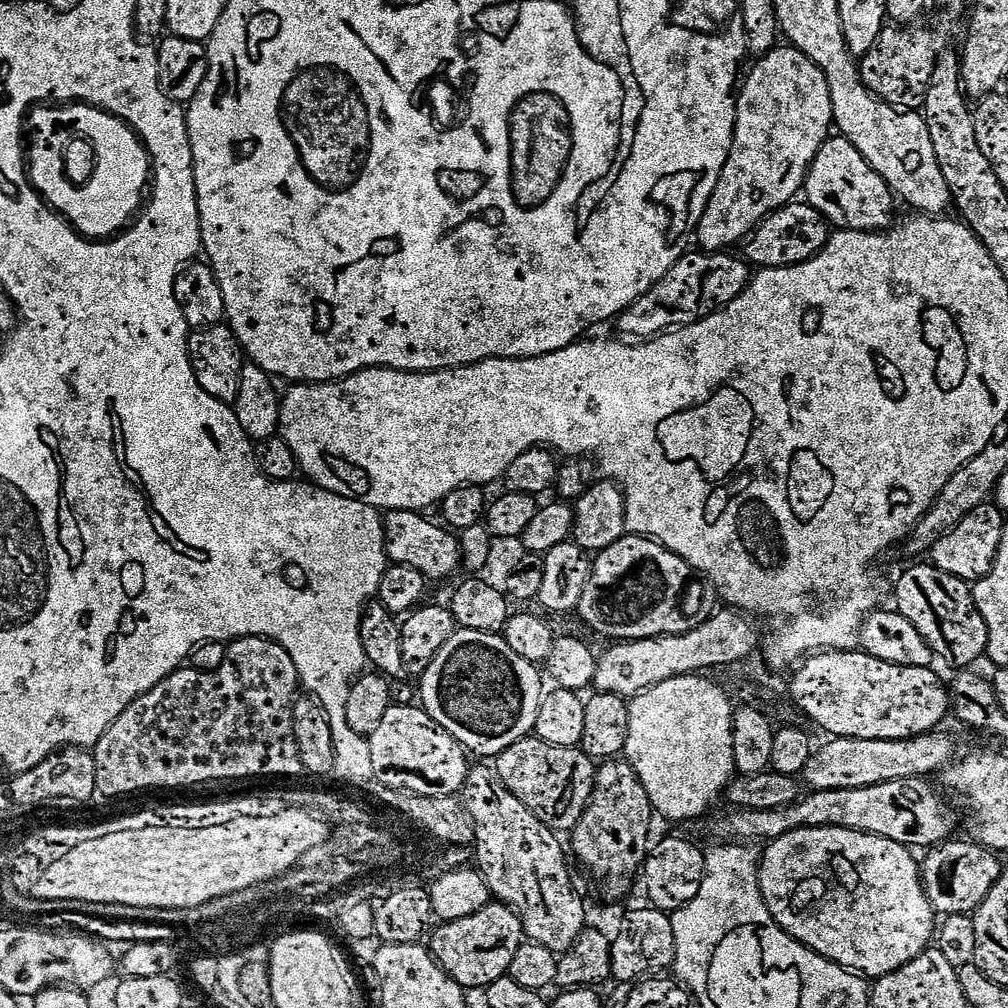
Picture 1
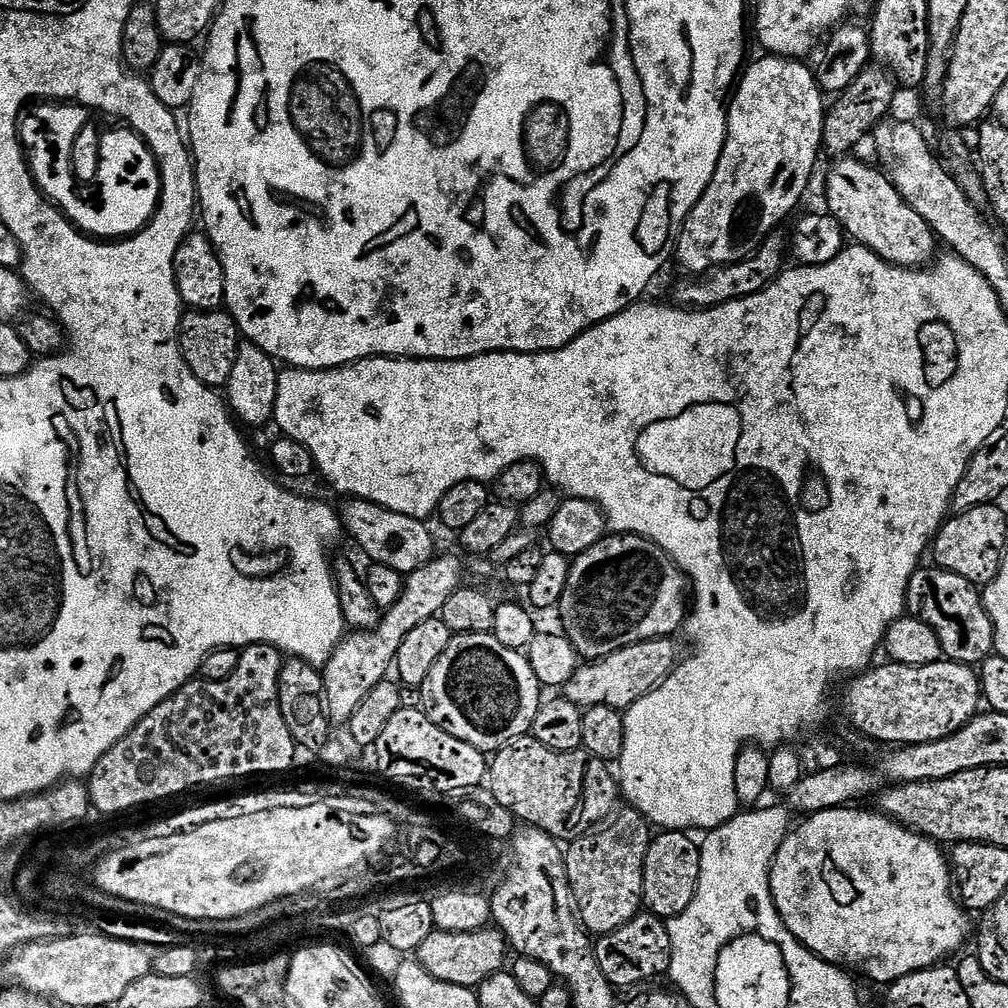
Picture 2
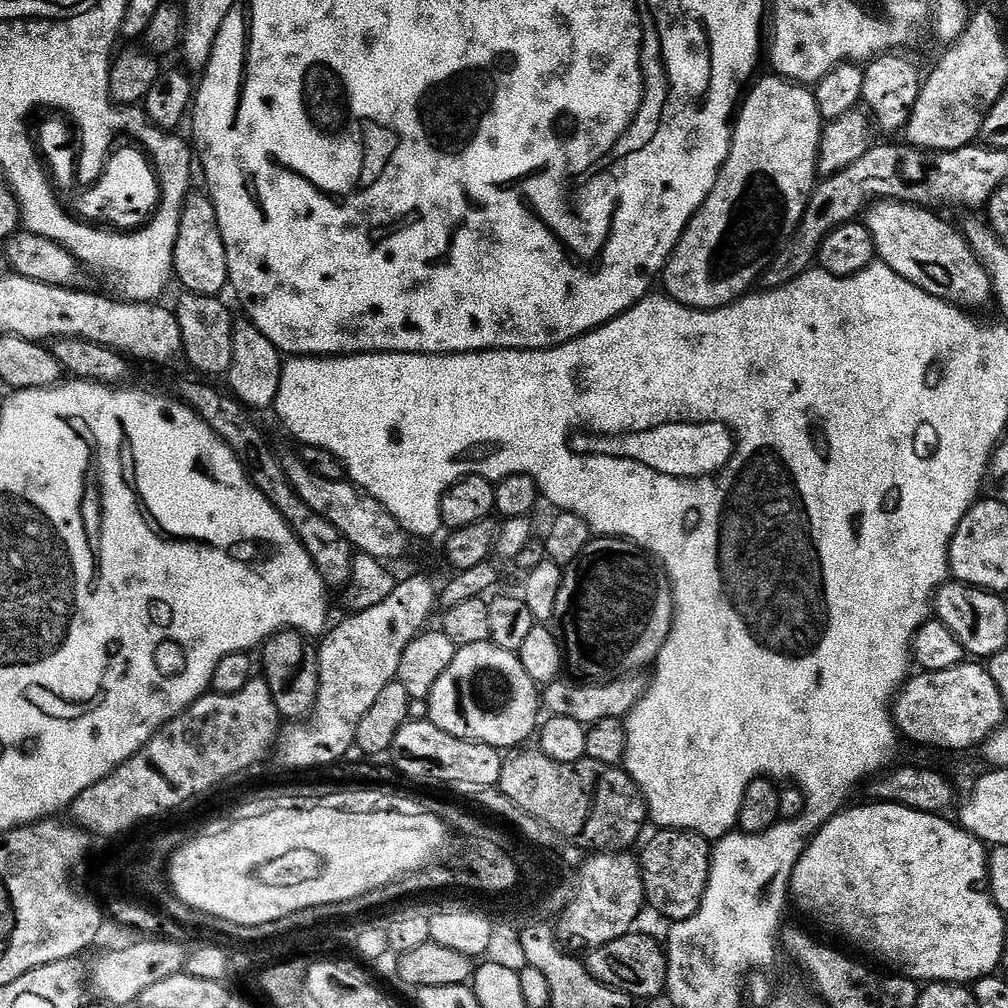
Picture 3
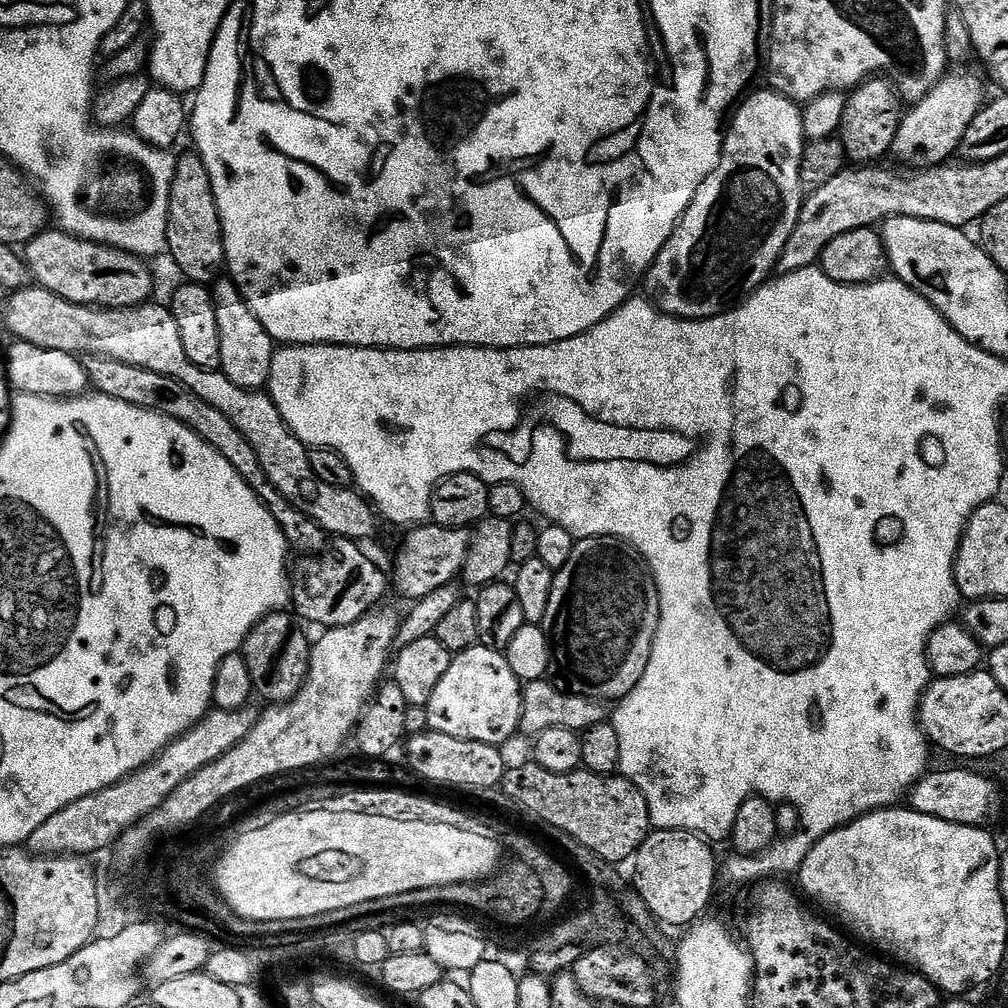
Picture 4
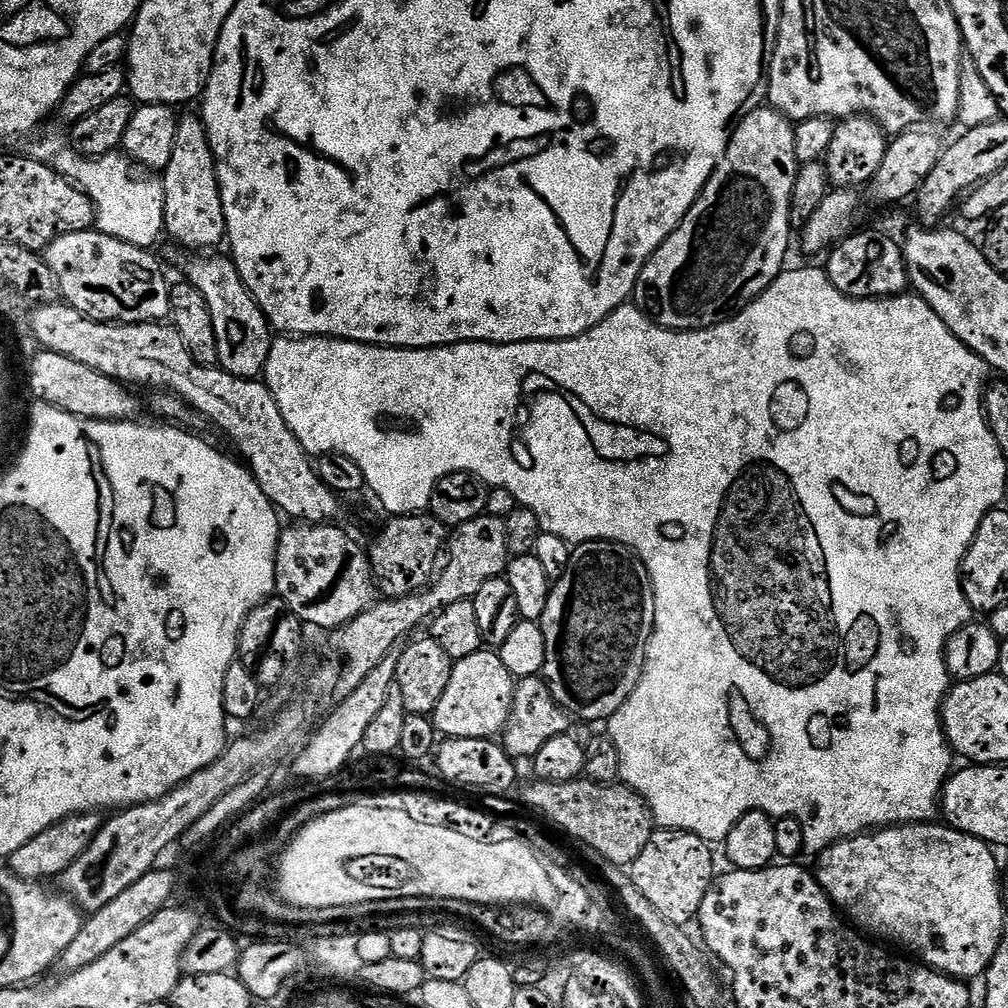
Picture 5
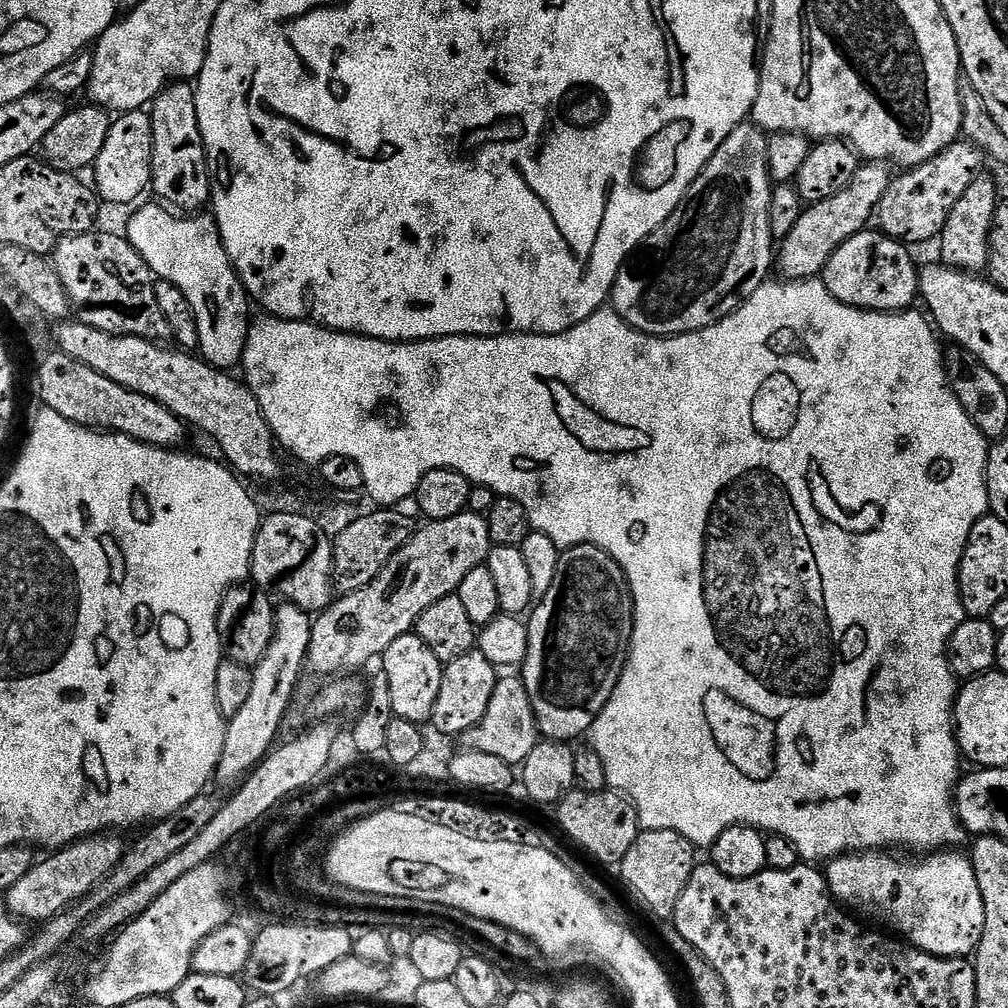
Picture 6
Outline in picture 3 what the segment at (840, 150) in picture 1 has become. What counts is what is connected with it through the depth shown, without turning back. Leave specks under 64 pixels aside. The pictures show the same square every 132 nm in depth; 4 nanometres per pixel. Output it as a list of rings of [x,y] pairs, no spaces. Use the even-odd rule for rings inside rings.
[[[880,200],[873,204],[876,205],[868,212],[866,227],[872,236],[872,245],[876,247],[876,256],[889,268],[893,268],[902,278],[926,290],[931,296],[953,302],[963,301],[963,296],[970,295],[975,288],[987,289],[989,287],[988,273],[972,253],[972,248],[969,247],[967,240],[957,229],[955,232],[946,221],[939,220],[934,213],[928,212],[932,210],[895,200]]]

